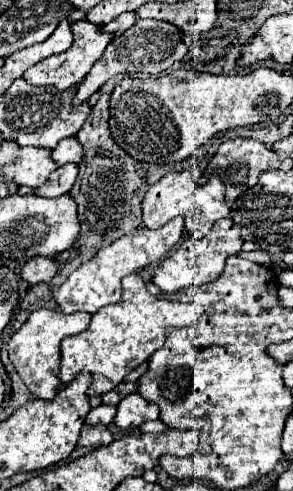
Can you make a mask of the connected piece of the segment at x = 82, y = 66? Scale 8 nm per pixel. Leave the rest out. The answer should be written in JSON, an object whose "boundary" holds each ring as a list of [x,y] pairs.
{"boundary":[[[86,19],[73,22],[73,24],[71,24],[71,30],[73,30],[73,36],[75,36],[73,46],[71,46],[69,50],[61,52],[61,54],[53,54],[53,56],[49,56],[49,58],[45,58],[43,62],[37,62],[35,66],[31,66],[31,68],[23,74],[23,78],[25,78],[29,84],[35,84],[35,86],[55,86],[57,90],[67,90],[67,88],[79,84],[79,82],[85,78],[85,74],[91,70],[93,62],[101,58],[101,54],[105,52],[107,44],[113,40],[113,34],[103,32],[100,26]]]}

